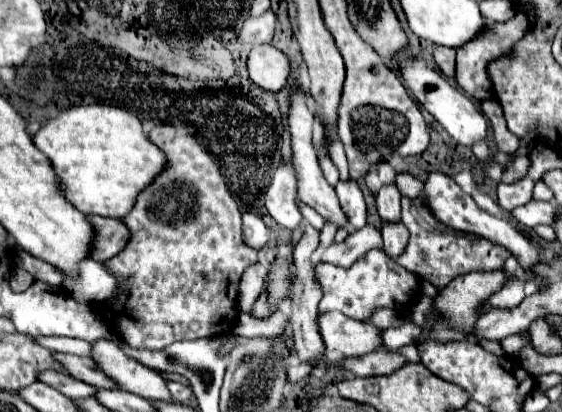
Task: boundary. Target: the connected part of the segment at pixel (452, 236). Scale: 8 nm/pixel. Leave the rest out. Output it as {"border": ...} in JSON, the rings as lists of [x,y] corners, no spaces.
{"border":[[[401,198],[401,211],[404,215],[404,223],[410,231],[410,241],[402,255],[396,257],[396,263],[406,267],[408,271],[414,271],[422,279],[430,281],[436,287],[444,287],[458,275],[466,275],[470,271],[494,271],[500,269],[506,259],[510,257],[510,251],[498,243],[492,243],[488,239],[482,239],[478,235],[470,235],[464,231],[454,231],[450,227],[442,227],[426,207],[422,207],[422,199]]]}

